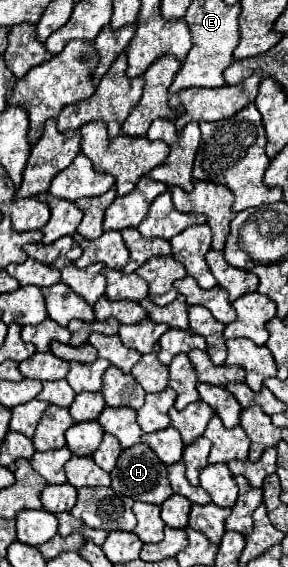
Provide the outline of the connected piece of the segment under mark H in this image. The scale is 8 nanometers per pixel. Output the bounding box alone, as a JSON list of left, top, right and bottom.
[111,442,173,504]

